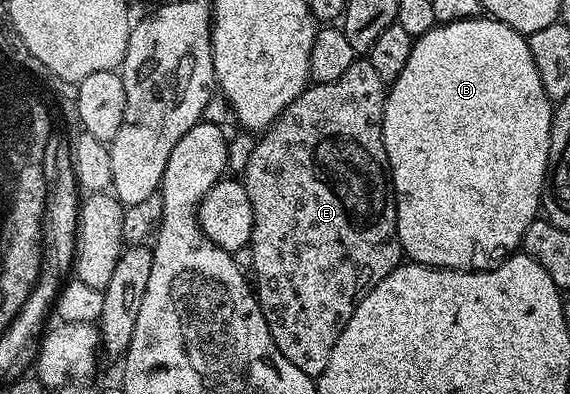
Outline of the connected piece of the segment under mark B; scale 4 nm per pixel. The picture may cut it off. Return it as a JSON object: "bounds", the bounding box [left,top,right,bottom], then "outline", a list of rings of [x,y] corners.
{"bounds":[382,17,554,271],"outline":[[[475,17],[435,25],[428,33],[417,36],[412,53],[408,53],[408,61],[404,61],[404,69],[400,69],[400,77],[389,84],[382,114],[386,162],[394,204],[398,210],[399,241],[404,245],[426,243],[426,247],[419,249],[417,258],[424,261],[427,267],[451,267],[454,271],[490,271],[493,267],[499,267],[521,248],[524,233],[542,206],[542,186],[546,184],[553,120],[554,107],[544,93],[544,85],[540,85],[540,73],[536,73],[536,61],[532,61],[527,36],[516,29],[504,25],[498,19]]]}

